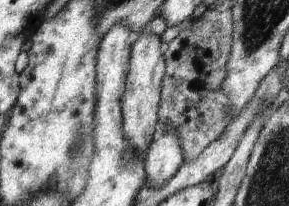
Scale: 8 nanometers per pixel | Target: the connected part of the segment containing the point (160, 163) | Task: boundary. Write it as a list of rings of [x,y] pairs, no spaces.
[[[159,121],[148,151],[145,153],[146,185],[164,187],[185,163],[179,137],[175,130],[164,131]]]

